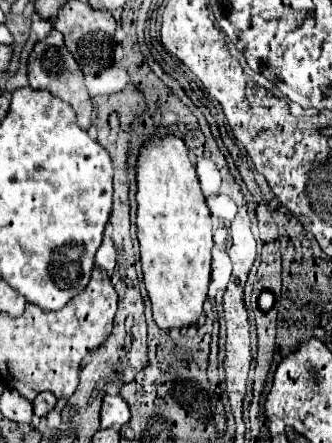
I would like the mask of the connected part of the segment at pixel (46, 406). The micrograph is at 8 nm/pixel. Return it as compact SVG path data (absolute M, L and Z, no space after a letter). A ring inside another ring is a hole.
M40 392L32 402L34 414L42 418L54 408L54 404L56 404L56 396L52 392Z

